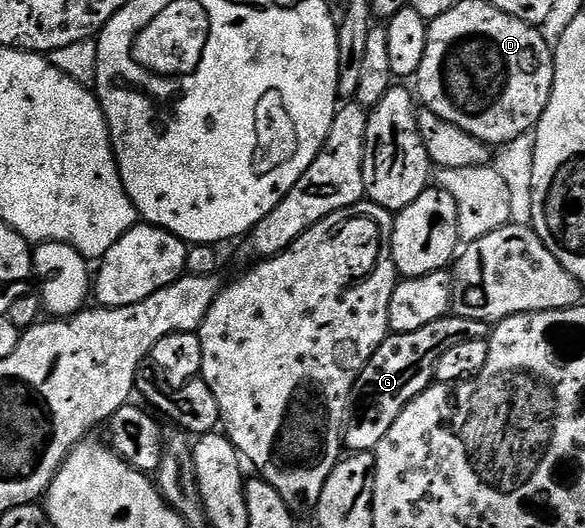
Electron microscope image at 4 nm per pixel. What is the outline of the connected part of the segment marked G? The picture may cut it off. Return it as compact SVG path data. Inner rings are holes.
M448 314L437 322L429 322L429 326L421 326L421 330L388 335L353 386L343 430L344 445L351 452L374 452L381 438L389 434L389 426L397 422L401 410L405 410L407 404L416 403L430 389L427 387L435 380L435 367L443 351L457 342L480 339L484 335L483 328L480 321Z

